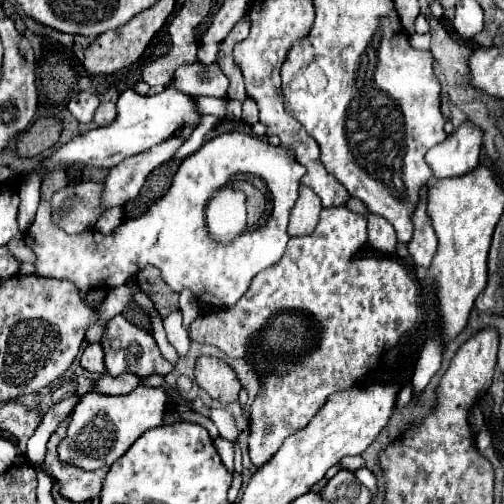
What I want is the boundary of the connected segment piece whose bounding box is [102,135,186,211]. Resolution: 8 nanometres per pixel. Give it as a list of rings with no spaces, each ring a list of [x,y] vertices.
[[[174,135],[174,139],[154,145],[152,149],[138,153],[130,159],[124,159],[120,165],[110,169],[104,181],[104,189],[102,189],[102,211],[116,205],[122,207],[128,201],[136,199],[148,173],[160,163],[172,159],[174,153],[184,145],[184,141],[186,141],[184,137]]]

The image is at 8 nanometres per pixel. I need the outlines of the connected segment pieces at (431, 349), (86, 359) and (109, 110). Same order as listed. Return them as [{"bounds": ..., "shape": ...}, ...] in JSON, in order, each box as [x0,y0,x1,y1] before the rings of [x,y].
[{"bounds":[412,339,442,393],"shape":[[[428,339],[426,341],[426,349],[422,351],[418,363],[416,363],[416,369],[414,369],[414,375],[412,375],[412,385],[414,385],[414,393],[420,393],[428,383],[430,379],[436,375],[436,371],[440,369],[440,361],[442,361],[442,355],[438,351],[438,345],[434,339]]]},{"bounds":[80,343,104,373],"shape":[[[88,343],[86,349],[82,351],[80,365],[86,371],[92,373],[102,373],[104,371],[104,355],[102,355],[102,345],[100,343]]]},{"bounds":[94,103,116,125],"shape":[[[100,103],[100,107],[96,109],[96,115],[94,115],[94,123],[110,125],[110,123],[114,123],[114,115],[116,115],[116,103]]]}]

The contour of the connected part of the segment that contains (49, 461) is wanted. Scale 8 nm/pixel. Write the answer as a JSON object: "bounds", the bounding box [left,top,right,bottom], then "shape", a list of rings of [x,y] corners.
{"bounds":[44,419,108,501],"shape":[[[68,419],[50,437],[44,469],[50,475],[54,475],[54,479],[58,481],[58,489],[66,499],[70,499],[70,501],[88,501],[88,499],[94,499],[94,497],[100,495],[102,479],[106,477],[108,469],[82,471],[78,467],[70,467],[70,465],[60,463],[60,459],[56,455],[56,445],[66,435],[66,425],[68,425]]]}

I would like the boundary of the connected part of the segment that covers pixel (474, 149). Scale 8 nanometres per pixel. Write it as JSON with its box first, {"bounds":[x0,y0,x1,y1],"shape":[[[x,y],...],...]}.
{"bounds":[426,123,482,179],"shape":[[[472,123],[460,125],[444,143],[426,153],[426,163],[434,171],[434,179],[462,177],[480,165],[482,131]]]}

